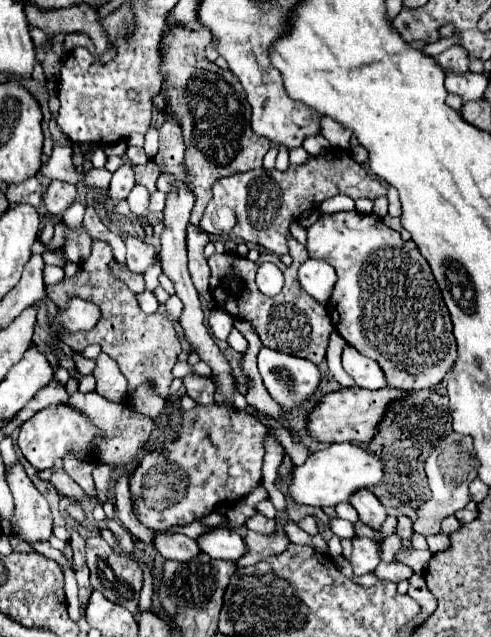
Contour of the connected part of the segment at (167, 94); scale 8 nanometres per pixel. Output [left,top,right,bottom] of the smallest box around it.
[160,22,272,226]

